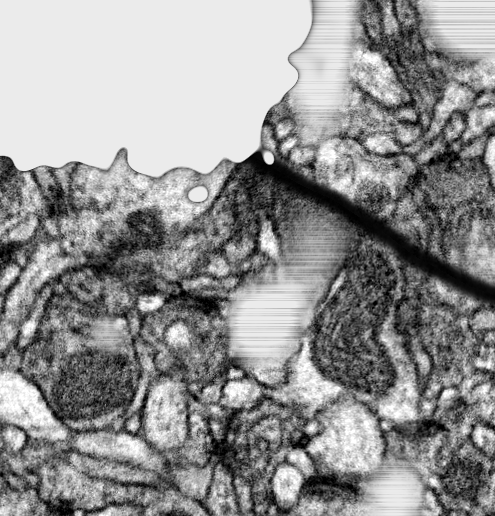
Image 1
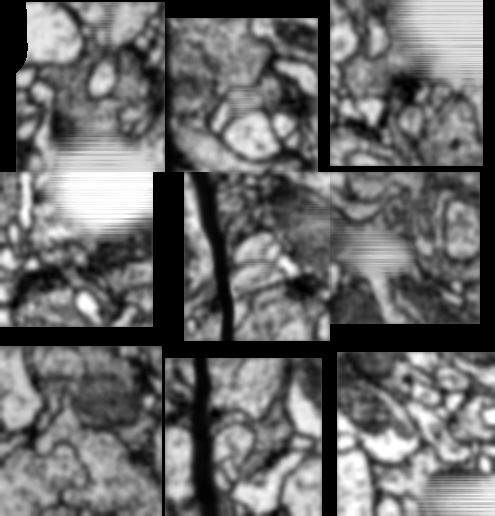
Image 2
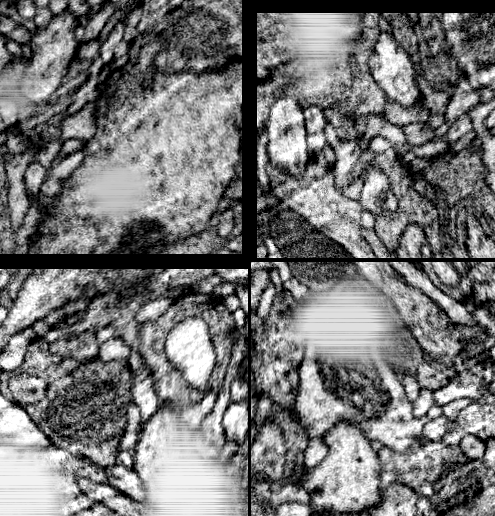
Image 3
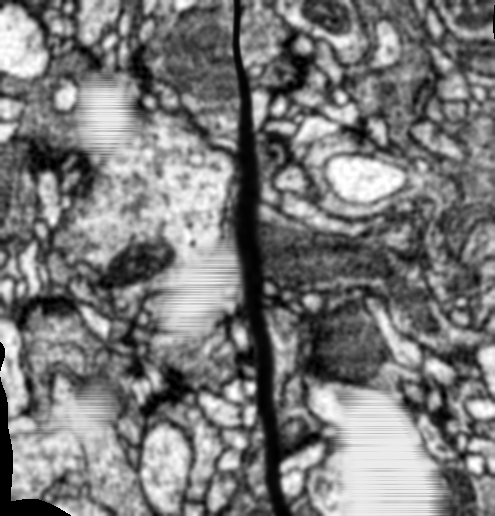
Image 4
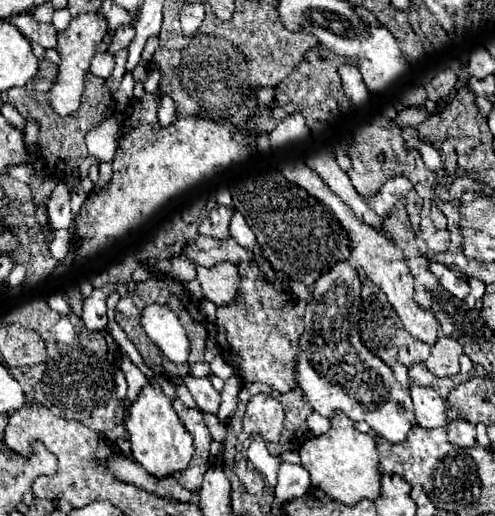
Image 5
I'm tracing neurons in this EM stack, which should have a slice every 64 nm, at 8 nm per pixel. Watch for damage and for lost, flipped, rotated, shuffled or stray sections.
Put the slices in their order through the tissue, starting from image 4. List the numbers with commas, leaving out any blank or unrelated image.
4, 2, 5, 3, 1

